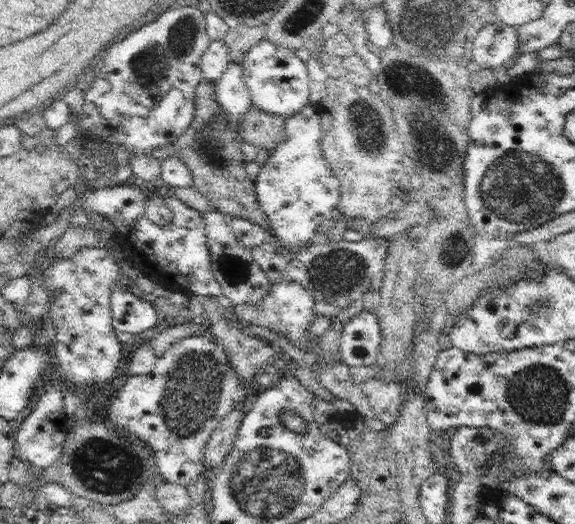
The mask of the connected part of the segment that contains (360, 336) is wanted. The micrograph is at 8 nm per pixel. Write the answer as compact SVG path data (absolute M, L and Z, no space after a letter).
M362 311L343 325L340 361L349 367L374 365L381 343L381 327L375 314Z

